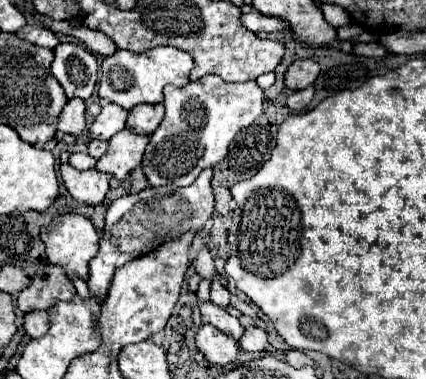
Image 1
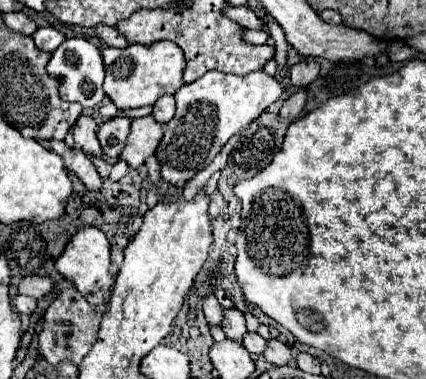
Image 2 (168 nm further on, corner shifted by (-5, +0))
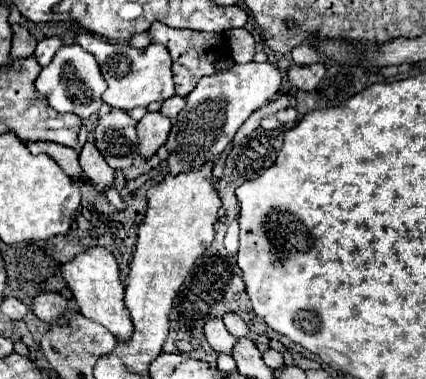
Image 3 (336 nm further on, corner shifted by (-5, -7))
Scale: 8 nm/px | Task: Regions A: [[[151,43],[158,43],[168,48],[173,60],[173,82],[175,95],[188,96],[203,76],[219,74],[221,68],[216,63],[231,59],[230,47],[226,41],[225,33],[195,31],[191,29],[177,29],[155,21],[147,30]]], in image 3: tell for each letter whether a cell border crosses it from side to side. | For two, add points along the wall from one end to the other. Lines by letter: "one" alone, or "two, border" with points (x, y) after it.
A: one

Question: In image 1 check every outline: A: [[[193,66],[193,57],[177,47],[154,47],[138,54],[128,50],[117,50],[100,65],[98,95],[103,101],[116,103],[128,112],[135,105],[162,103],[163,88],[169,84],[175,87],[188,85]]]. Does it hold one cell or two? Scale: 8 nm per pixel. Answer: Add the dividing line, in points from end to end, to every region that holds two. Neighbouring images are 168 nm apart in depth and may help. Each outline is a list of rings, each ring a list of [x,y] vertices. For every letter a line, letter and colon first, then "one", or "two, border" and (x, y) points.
A: one

